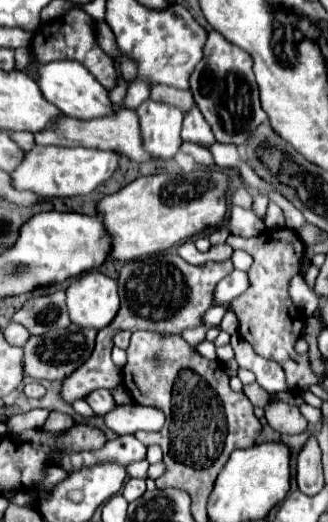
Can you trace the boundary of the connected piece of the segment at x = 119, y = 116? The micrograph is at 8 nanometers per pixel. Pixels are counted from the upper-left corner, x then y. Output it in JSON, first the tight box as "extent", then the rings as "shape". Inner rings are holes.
{"extent":[35,109,149,161],"shape":[[[119,109],[113,117],[101,117],[91,121],[73,119],[67,115],[59,115],[57,121],[51,121],[45,129],[35,133],[35,141],[39,145],[61,145],[61,147],[95,147],[95,149],[119,149],[119,153],[127,155],[133,161],[149,161],[149,155],[143,151],[141,135],[139,135],[139,119],[133,109]]]}

